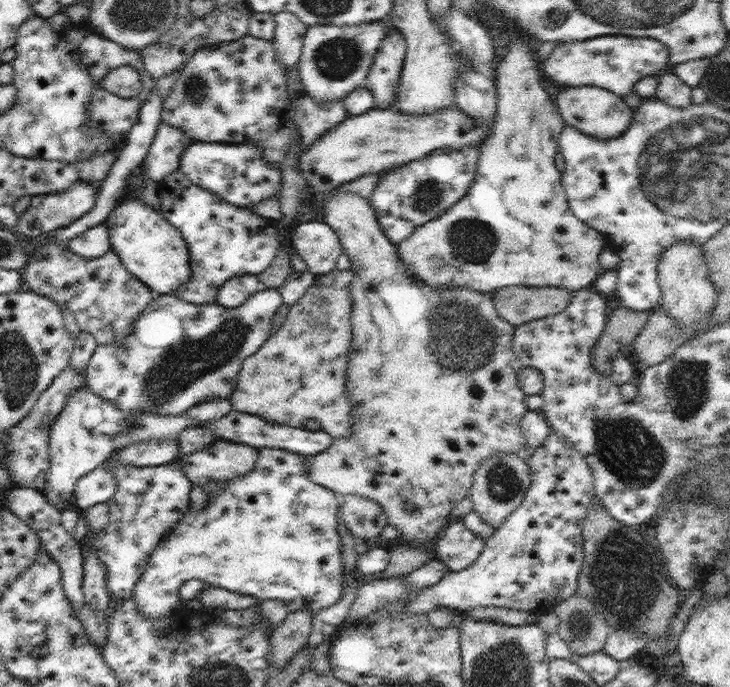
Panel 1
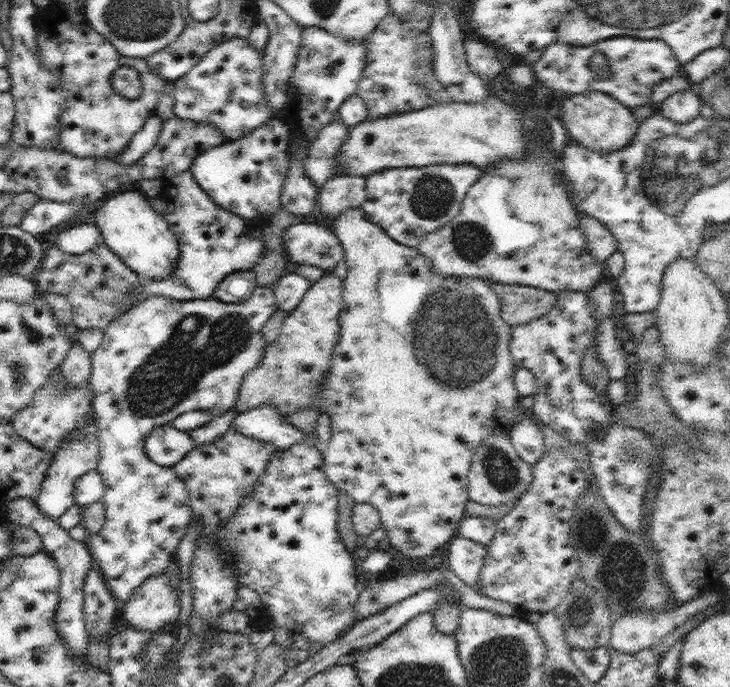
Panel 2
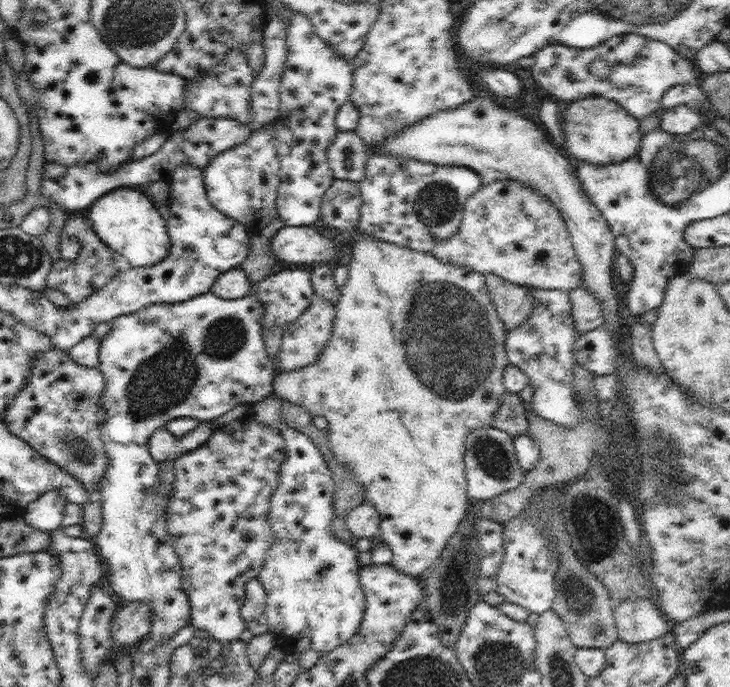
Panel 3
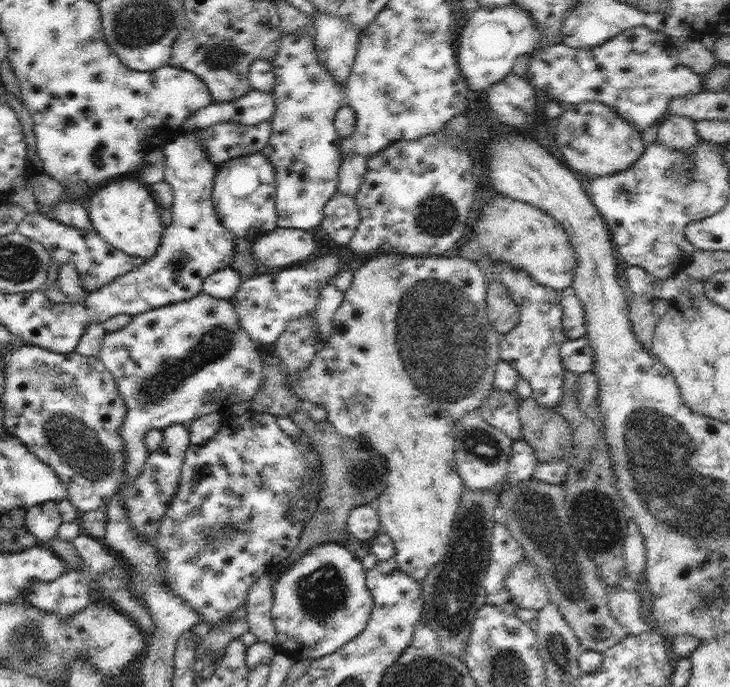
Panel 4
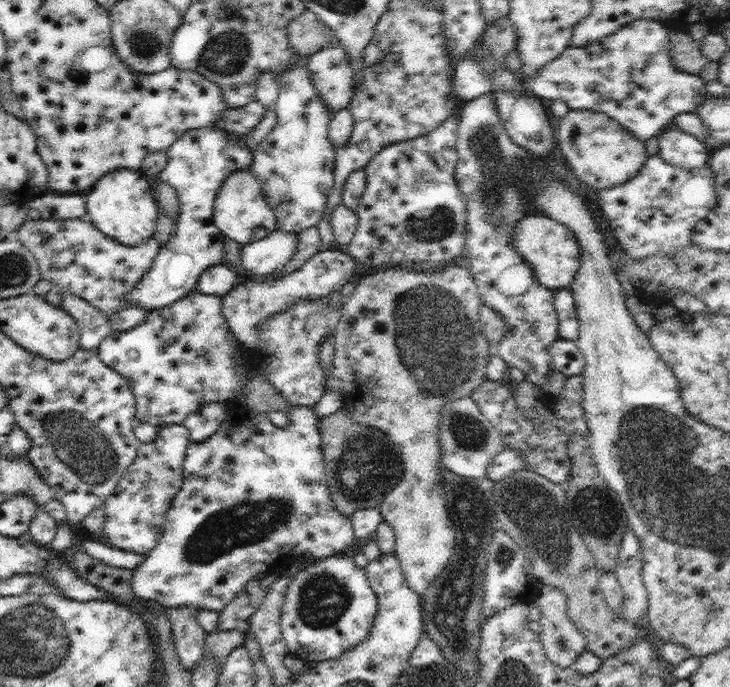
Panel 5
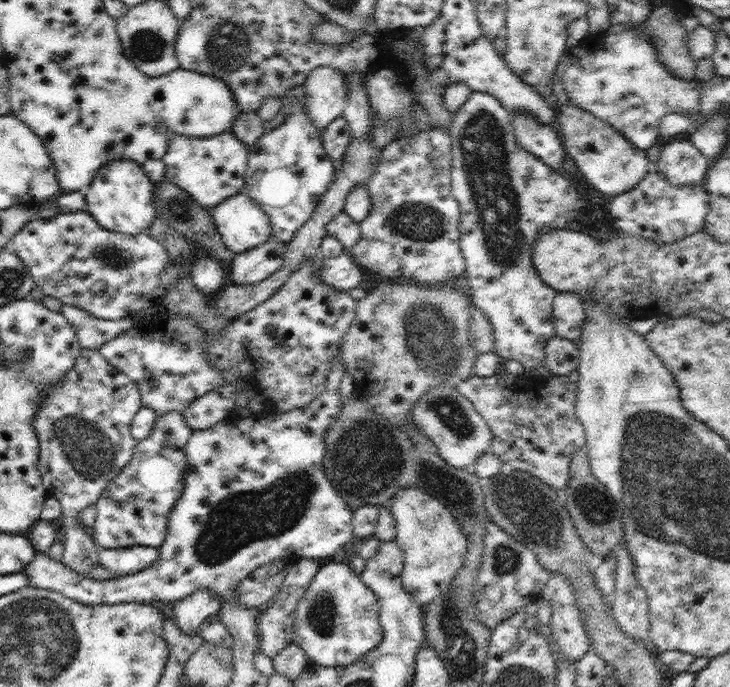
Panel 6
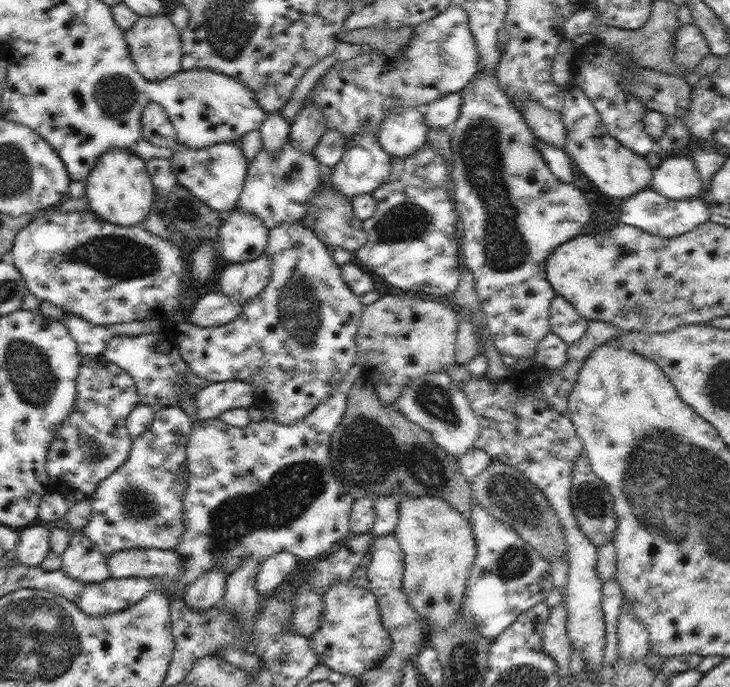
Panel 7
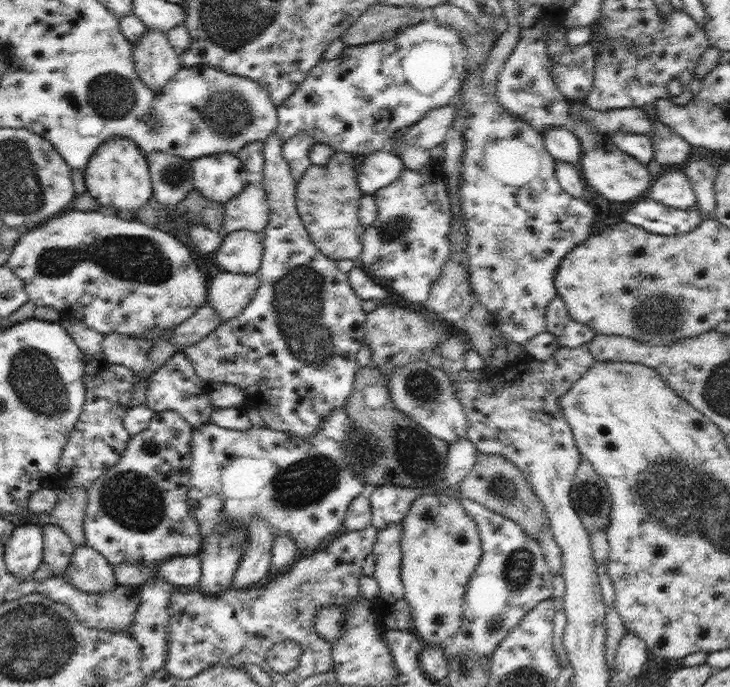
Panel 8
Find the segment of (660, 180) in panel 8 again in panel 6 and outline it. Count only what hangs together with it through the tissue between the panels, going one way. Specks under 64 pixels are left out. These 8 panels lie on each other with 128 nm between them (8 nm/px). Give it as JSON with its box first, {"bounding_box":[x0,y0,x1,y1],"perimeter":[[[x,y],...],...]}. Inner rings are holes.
{"bounding_box":[656,139,709,185],"perimeter":[[[677,139],[661,142],[656,168],[674,185],[705,183],[709,162],[690,140]]]}

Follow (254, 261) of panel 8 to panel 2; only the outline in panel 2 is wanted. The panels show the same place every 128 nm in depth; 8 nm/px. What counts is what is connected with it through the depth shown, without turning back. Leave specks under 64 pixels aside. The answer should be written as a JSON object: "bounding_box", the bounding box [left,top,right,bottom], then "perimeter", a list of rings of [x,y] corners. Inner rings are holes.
{"bounding_box":[189,114,290,219],"perimeter":[[[279,114],[270,118],[264,126],[252,130],[250,134],[246,134],[242,138],[200,151],[200,154],[191,160],[189,170],[192,172],[194,180],[218,206],[244,218],[253,219],[258,218],[258,216],[268,218],[270,214],[272,216],[281,207],[280,192],[282,192],[282,186],[286,182],[286,176],[288,176],[290,168],[287,152],[290,143],[289,134],[290,125],[286,123],[286,114]]]}

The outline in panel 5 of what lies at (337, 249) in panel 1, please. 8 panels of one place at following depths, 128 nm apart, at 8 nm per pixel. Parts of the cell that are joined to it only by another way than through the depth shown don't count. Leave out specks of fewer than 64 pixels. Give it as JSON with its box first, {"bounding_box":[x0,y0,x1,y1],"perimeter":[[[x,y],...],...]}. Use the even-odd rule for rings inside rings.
{"bounding_box":[239,228,298,277],"perimeter":[[[277,228],[266,237],[243,246],[239,271],[250,277],[280,271],[294,258],[296,248],[298,233],[280,231]]]}

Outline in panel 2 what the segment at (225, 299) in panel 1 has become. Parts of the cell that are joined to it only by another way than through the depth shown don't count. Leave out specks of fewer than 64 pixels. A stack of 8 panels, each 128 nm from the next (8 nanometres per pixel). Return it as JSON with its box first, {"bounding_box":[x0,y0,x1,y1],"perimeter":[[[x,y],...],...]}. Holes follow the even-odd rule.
{"bounding_box":[213,270,257,302],"perimeter":[[[242,270],[229,274],[216,286],[213,297],[222,302],[242,302],[252,296],[257,287],[252,270]]]}

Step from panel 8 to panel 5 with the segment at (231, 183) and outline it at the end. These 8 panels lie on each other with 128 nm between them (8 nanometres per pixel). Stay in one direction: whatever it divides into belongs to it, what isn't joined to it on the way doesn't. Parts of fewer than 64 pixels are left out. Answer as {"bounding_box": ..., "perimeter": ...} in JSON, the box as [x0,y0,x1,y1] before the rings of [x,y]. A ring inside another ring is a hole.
{"bounding_box":[126,126,252,310],"perimeter":[[[215,126],[202,127],[197,129],[187,130],[180,138],[176,139],[170,148],[165,152],[167,156],[166,167],[159,172],[159,177],[162,181],[167,182],[175,188],[178,194],[178,219],[176,219],[176,232],[172,237],[162,244],[152,267],[148,269],[148,273],[132,287],[132,291],[126,295],[126,300],[130,307],[142,308],[142,310],[152,310],[168,306],[187,294],[193,293],[197,289],[197,282],[200,274],[211,266],[224,264],[224,233],[214,224],[213,219],[213,204],[216,200],[216,195],[224,179],[234,170],[243,170],[250,168],[252,152],[246,148],[246,144],[242,140],[238,140],[236,136],[228,136],[228,132],[217,129]]]}

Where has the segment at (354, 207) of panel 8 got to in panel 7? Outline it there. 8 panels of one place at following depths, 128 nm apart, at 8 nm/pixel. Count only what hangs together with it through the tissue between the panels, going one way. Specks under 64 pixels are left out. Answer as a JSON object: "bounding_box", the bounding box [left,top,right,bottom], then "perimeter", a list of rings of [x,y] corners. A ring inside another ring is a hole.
{"bounding_box":[301,169,366,253],"perimeter":[[[331,169],[324,172],[324,176],[320,178],[320,188],[318,192],[314,192],[310,208],[306,212],[307,216],[301,220],[305,226],[309,226],[315,232],[315,235],[328,246],[328,250],[336,247],[344,248],[351,253],[355,253],[360,247],[366,244],[366,232],[362,228],[362,223],[354,214],[352,202],[350,198],[344,198],[342,194],[338,194],[332,188],[332,182],[328,179]]]}

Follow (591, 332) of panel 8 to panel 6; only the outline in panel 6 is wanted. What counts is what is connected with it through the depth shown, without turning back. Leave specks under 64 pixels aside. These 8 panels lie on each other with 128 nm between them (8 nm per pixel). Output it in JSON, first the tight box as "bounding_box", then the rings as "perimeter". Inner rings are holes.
{"bounding_box":[552,292,586,342],"perimeter":[[[558,292],[553,300],[552,317],[558,336],[573,342],[579,339],[586,319],[583,298],[575,292]]]}

